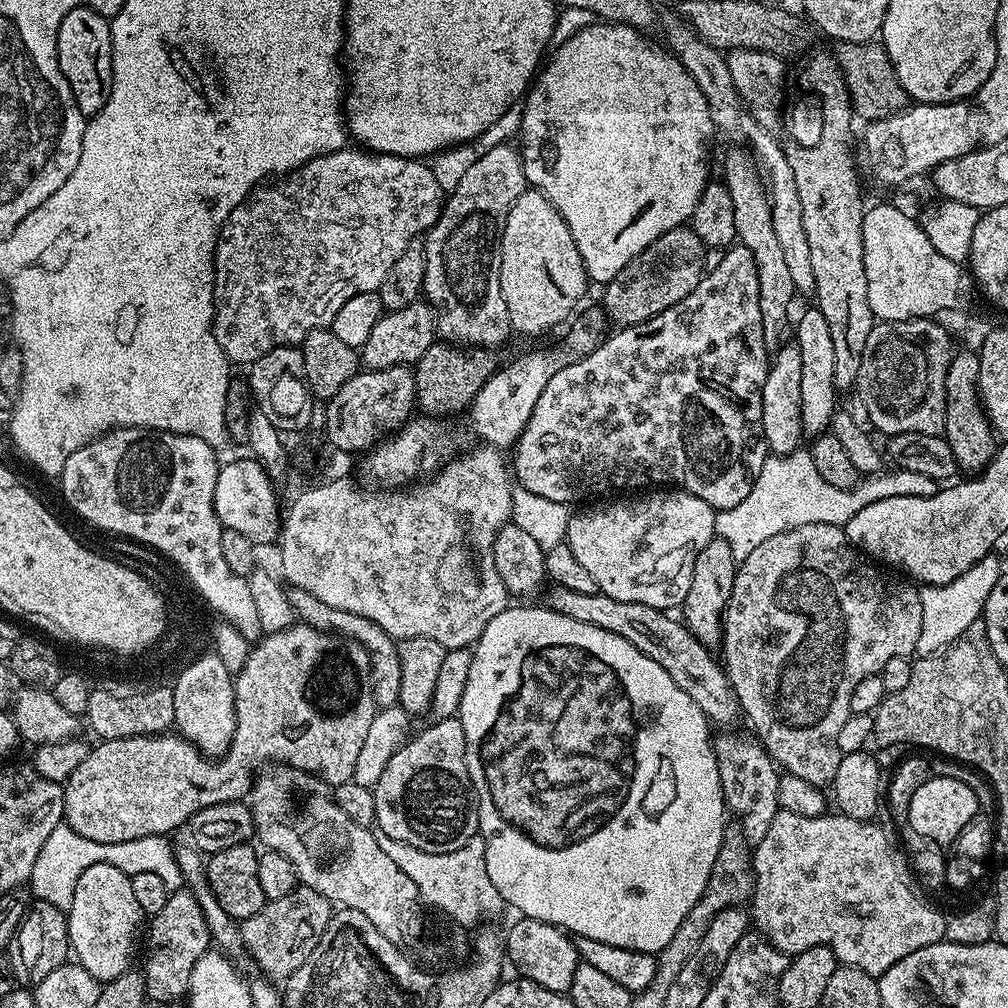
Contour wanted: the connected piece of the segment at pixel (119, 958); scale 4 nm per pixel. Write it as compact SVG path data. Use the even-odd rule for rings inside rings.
M95 864L78 878L68 917L68 942L75 959L94 978L107 982L129 971L132 964L132 939L140 928L142 913L130 886L132 877L118 864Z

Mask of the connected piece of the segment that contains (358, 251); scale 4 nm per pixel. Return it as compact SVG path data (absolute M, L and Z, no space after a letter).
M345 146L339 148L337 152L331 152L325 156L314 158L310 162L306 162L302 167L296 169L295 172L289 172L283 178L273 179L271 182L265 182L249 192L247 198L241 202L236 209L226 218L226 222L220 228L220 237L216 239L216 285L214 286L214 302L216 303L216 313L212 319L212 329L218 338L218 346L222 346L222 350L226 354L226 358L233 365L244 364L243 366L250 366L258 358L262 358L262 354L270 354L270 350L274 350L283 344L290 344L293 346L303 345L305 338L311 332L319 328L331 329L332 323L336 320L338 310L342 310L342 306L346 306L346 302L350 302L350 298L354 298L360 292L375 293L382 286L382 278L386 278L386 274L390 274L390 266L394 266L394 262L398 262L398 258L402 258L402 254L410 246L410 242L414 242L417 238L423 237L429 228L433 228L440 217L440 210L444 206L446 199L445 189L440 189L440 180L427 168L425 161L420 158L413 158L410 156L390 156L387 154L377 154L367 150L357 150L352 146Z

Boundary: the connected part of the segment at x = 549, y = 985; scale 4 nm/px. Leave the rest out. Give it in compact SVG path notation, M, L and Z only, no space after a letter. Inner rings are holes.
M529 916L516 918L509 926L504 936L504 946L507 963L511 967L513 964L523 979L538 982L538 986L546 986L546 990L555 992L568 993L570 982L574 982L574 970L582 962L575 939L565 929Z

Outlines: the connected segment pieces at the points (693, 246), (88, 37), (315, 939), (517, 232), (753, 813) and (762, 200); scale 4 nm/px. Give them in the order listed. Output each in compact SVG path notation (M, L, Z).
M681 226L674 230L666 230L662 238L650 242L642 254L638 254L622 270L618 270L611 282L603 285L604 301L602 307L611 323L616 326L641 324L658 314L662 310L670 310L694 286L698 286L701 276L706 271L704 264L706 249L698 234L692 232L691 227Z
M75 8L62 18L56 39L58 66L70 82L74 102L85 118L91 118L106 106L112 89L112 26L109 17L92 8Z
M298 886L294 890L290 890L290 894L286 894L286 898L267 901L262 906L262 910L258 910L258 914L239 921L240 942L243 951L245 953L248 951L252 955L253 962L264 971L261 973L267 979L273 982L283 982L294 974L294 970L298 970L298 966L302 966L302 962L306 962L310 958L314 946L318 946L326 926L332 921L333 911L332 901L322 894L318 894L318 890Z
M525 190L510 206L510 214L498 237L498 263L502 298L506 298L506 310L510 314L513 333L516 334L521 332L524 336L540 336L550 331L555 324L563 325L573 315L572 307L583 298L584 291L590 288L584 259L582 254L578 254L570 226L566 226L556 207L535 190Z
M724 730L712 741L712 749L716 751L718 774L722 782L722 794L729 813L738 818L738 823L746 842L755 846L766 838L766 830L770 830L770 822L774 822L777 812L781 811L778 802L778 782L781 773L775 760L769 756L764 745L751 735L743 736L736 730Z
M740 146L732 149L724 156L723 183L730 190L733 199L734 228L737 241L742 243L754 256L758 269L758 310L762 315L762 334L764 348L772 354L780 347L779 331L790 324L790 306L796 298L797 290L791 281L790 270L787 269L783 253L779 248L778 238L775 237L773 218L770 215L772 207L769 205L767 187L757 170L755 158L751 151Z

